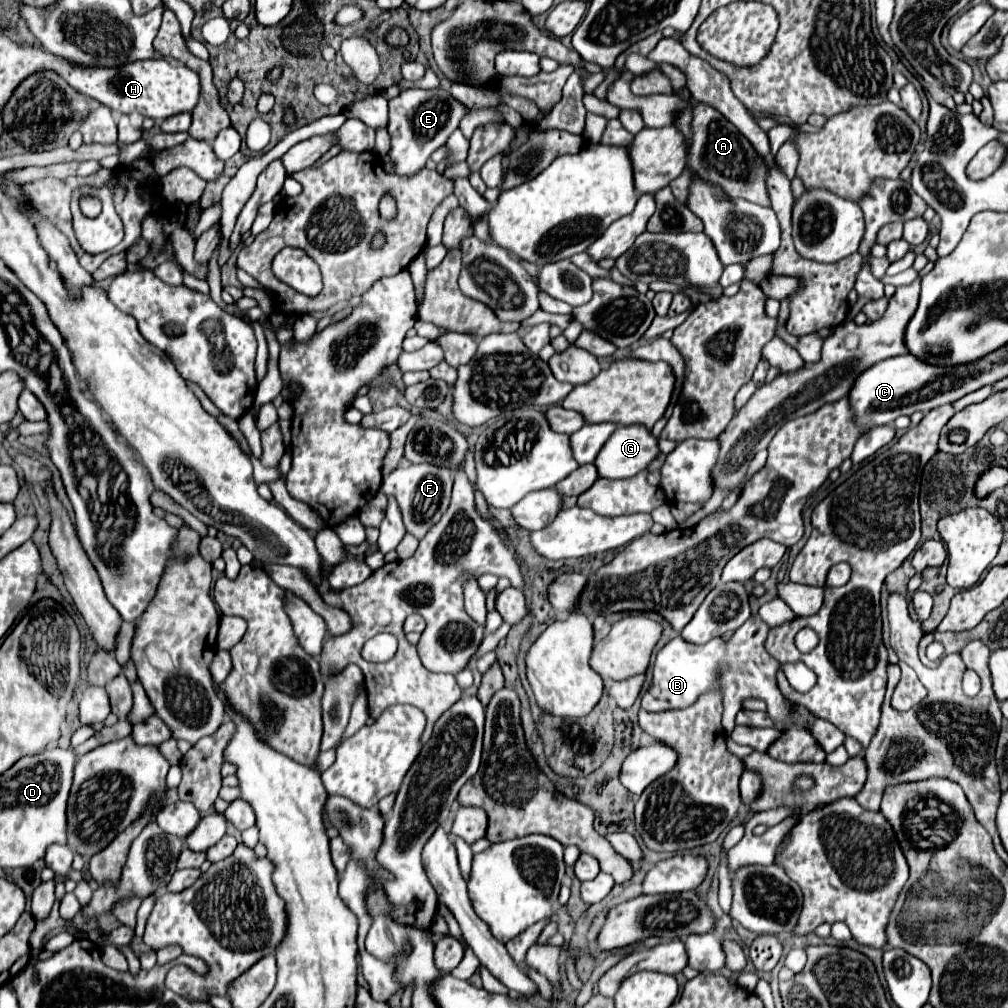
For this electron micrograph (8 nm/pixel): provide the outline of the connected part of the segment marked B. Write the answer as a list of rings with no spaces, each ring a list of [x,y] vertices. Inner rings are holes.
[[[752,615],[740,629],[734,631],[730,639],[716,637],[704,645],[694,645],[684,641],[682,637],[674,637],[670,643],[666,643],[654,661],[654,673],[652,673],[652,685],[642,697],[642,709],[658,713],[668,709],[684,709],[694,705],[704,693],[720,691],[722,703],[724,703],[724,727],[730,733],[734,729],[734,717],[742,709],[744,699],[762,699],[768,703],[770,719],[778,729],[806,729],[812,733],[812,737],[822,745],[826,753],[834,751],[844,741],[844,733],[834,727],[830,721],[824,721],[816,715],[810,715],[806,707],[790,703],[776,685],[776,671],[778,661],[766,651],[764,641],[768,637],[770,627],[758,619],[758,615]]]

